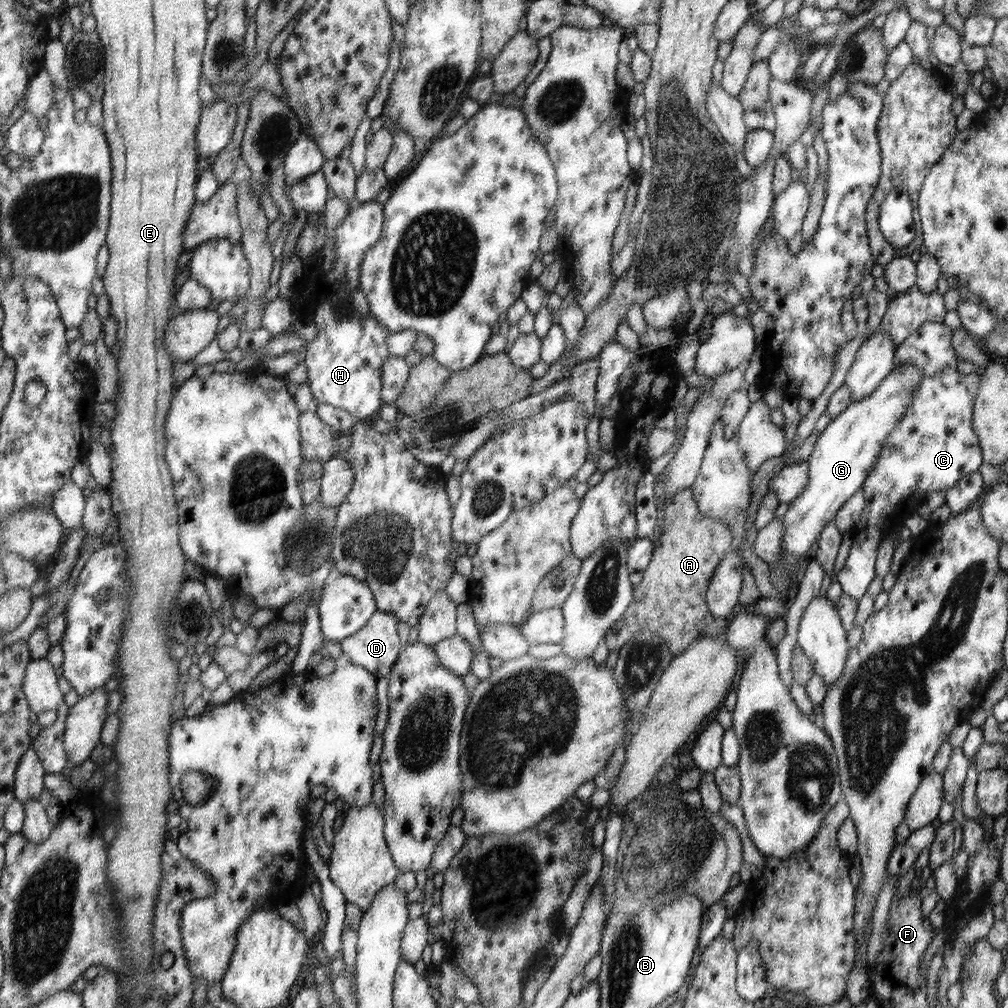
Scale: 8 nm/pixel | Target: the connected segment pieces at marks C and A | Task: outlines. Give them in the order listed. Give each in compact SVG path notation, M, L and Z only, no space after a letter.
M943 322L924 323L897 347L895 366L912 365L923 372L923 378L918 385L918 391L914 395L912 405L908 407L908 412L898 427L890 433L890 437L884 442L875 468L872 468L867 480L865 480L863 488L866 499L865 509L851 532L854 543L846 562L834 576L835 581L841 584L842 592L849 597L854 597L857 601L863 598L868 587L875 580L874 566L877 550L889 532L892 532L898 524L903 524L910 512L916 512L916 508L921 506L920 502L925 501L924 498L928 492L949 490L963 476L978 471L984 462L978 437L972 429L972 416L974 414L972 404L974 404L978 388L980 388L980 376L958 373L958 360L952 344L952 337L952 330Z
M691 488L671 496L666 499L662 510L662 531L658 540L654 540L658 547L653 551L653 555L643 579L634 590L635 598L631 600L623 619L615 623L605 635L607 647L610 651L618 652L619 648L630 640L631 634L640 629L652 629L656 631L666 642L673 656L686 650L695 640L700 637L707 637L726 632L728 626L724 618L711 615L707 605L707 588L710 586L711 579L719 566L724 555L731 550L733 526L724 525L699 511L699 505L692 494Z

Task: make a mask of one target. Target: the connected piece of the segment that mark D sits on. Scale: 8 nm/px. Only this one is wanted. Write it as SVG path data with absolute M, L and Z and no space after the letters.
M377 610L366 627L339 643L343 656L346 656L351 664L364 667L368 672L376 674L380 678L387 677L395 667L401 653L400 650L402 650L402 642L398 638L398 617L392 613L386 614L386 612Z

